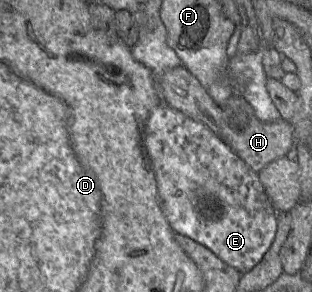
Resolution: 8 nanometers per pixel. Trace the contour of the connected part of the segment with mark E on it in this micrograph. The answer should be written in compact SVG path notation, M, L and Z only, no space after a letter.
M165 103L158 105L147 120L145 145L156 177L158 203L174 233L207 247L240 273L255 267L274 241L278 219L258 173L206 125Z

